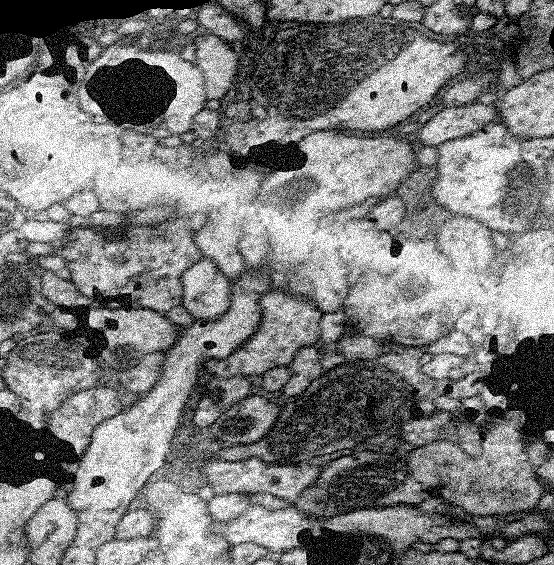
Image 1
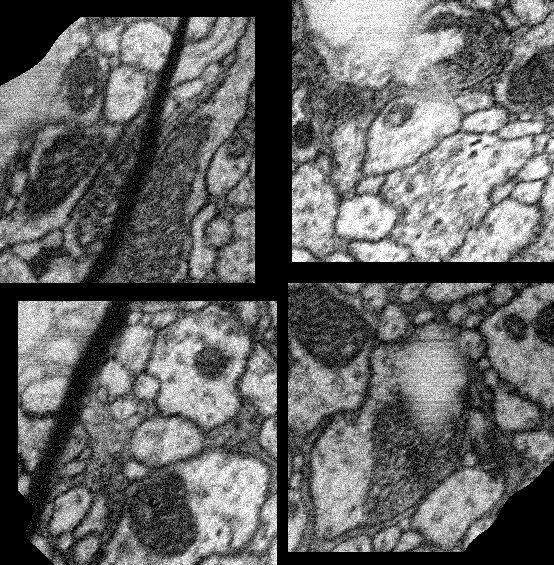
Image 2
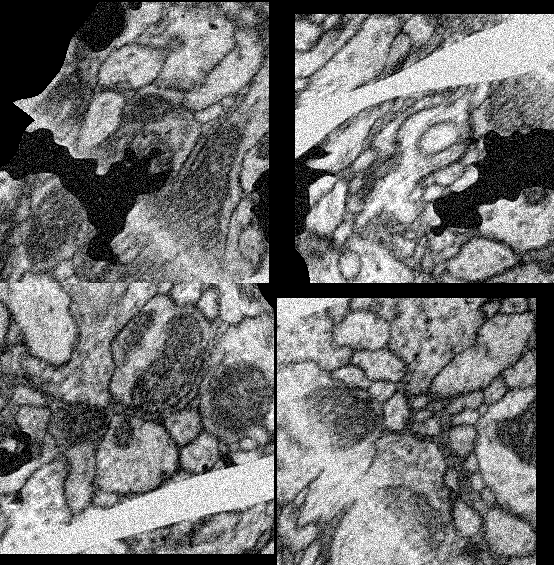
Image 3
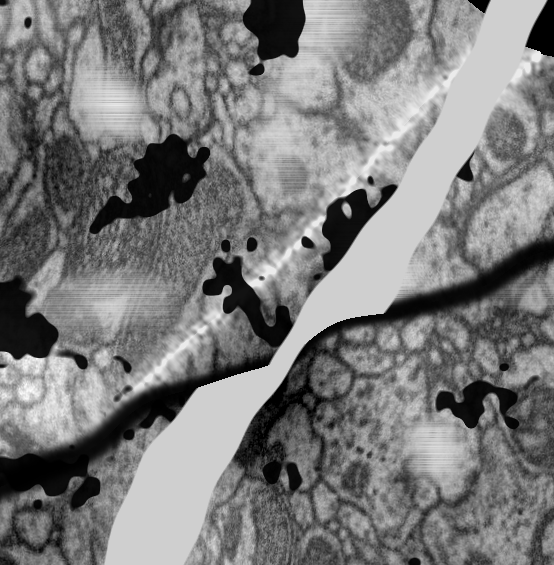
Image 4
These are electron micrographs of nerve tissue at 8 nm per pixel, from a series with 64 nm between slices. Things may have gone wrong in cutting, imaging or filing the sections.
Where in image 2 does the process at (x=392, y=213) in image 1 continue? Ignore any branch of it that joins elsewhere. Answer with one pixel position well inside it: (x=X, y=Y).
(x=269, y=440)

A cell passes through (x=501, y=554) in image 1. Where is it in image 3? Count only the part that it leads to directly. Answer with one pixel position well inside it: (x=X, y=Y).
(x=303, y=35)

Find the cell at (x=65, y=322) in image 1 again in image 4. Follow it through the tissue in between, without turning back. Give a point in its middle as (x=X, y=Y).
(x=301, y=505)

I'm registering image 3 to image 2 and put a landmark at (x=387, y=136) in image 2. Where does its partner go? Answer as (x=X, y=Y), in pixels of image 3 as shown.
(x=114, y=452)

